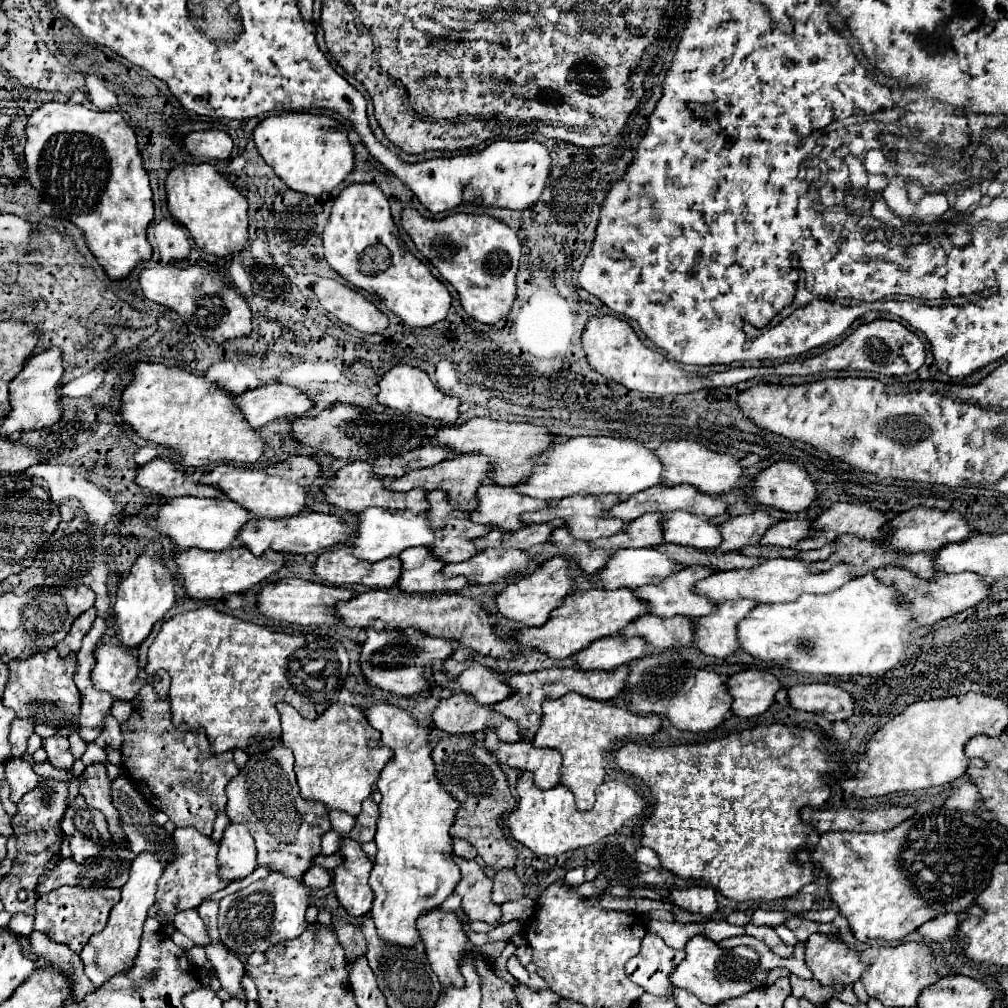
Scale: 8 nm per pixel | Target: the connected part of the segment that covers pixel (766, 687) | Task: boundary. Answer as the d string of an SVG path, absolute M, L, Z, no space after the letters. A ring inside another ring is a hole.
M742 670L726 682L734 702L732 712L736 716L756 716L766 712L774 704L776 692L782 688L776 676L766 670Z

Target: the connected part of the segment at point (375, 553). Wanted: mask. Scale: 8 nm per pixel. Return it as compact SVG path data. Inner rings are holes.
M368 508L360 512L360 524L352 538L352 554L366 562L378 562L382 558L400 556L400 552L412 546L430 546L434 542L434 536L436 530L430 526L424 514L412 514L412 510Z

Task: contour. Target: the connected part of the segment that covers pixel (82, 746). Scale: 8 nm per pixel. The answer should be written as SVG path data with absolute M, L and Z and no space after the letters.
M70 732L68 742L70 742L70 750L72 750L74 758L80 758L84 754L84 750L86 750L86 742L80 738L78 732Z

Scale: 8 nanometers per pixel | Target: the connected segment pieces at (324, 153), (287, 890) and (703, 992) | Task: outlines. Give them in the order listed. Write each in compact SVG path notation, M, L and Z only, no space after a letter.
M284 112L268 116L254 128L254 142L282 182L304 194L332 192L354 168L354 146L348 140L348 132L340 122L324 114Z
M270 874L248 888L242 888L230 896L220 900L218 912L218 928L222 936L222 944L228 950L252 954L254 950L266 952L272 944L280 940L290 940L300 936L306 930L304 912L308 908L308 886L304 886L296 878L288 878L284 874Z
M694 936L686 944L686 958L672 970L670 984L696 994L702 1002L716 1006L722 1000L740 996L748 990L762 988L766 982L766 970L758 964L758 954L748 946L736 946L732 950L722 950L718 944L706 936Z

